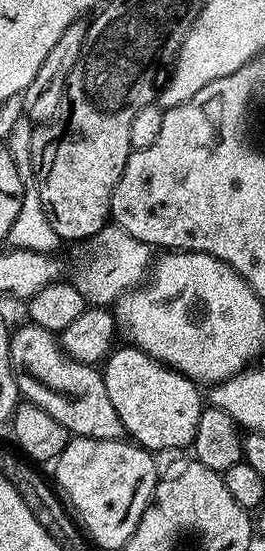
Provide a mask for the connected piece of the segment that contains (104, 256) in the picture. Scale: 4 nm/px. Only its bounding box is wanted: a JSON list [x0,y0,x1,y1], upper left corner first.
[72,226,152,306]

